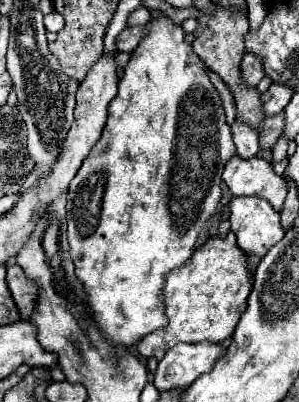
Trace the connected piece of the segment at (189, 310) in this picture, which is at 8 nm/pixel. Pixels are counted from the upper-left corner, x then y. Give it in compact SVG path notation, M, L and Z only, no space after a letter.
M233 233L223 239L211 237L199 249L195 249L187 265L181 265L167 275L161 299L169 323L139 341L139 355L161 361L163 355L177 343L199 343L203 339L221 343L231 337L239 323L239 315L247 309L247 297L253 287L245 261L245 253L239 249Z

